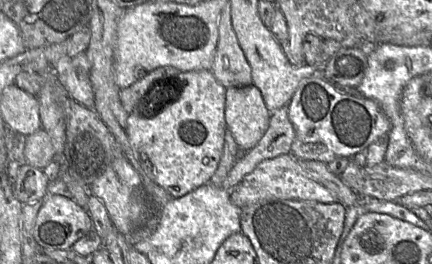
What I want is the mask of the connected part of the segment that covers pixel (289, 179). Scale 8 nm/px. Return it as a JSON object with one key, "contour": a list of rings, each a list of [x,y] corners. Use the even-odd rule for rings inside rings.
{"contour":[[[282,154],[259,163],[250,174],[246,175],[229,191],[229,199],[233,205],[240,209],[269,200],[296,199],[322,203],[338,202],[336,196],[330,190],[304,176],[298,160],[291,154]]]}

